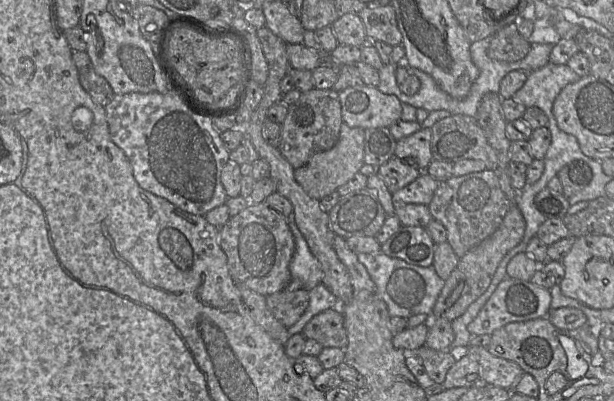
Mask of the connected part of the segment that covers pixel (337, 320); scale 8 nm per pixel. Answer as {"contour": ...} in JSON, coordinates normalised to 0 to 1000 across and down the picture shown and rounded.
{"contour":[[[555,763],[528,773],[510,788],[495,813],[492,833],[497,843],[518,853],[528,868],[549,865],[562,870],[567,840]]]}

